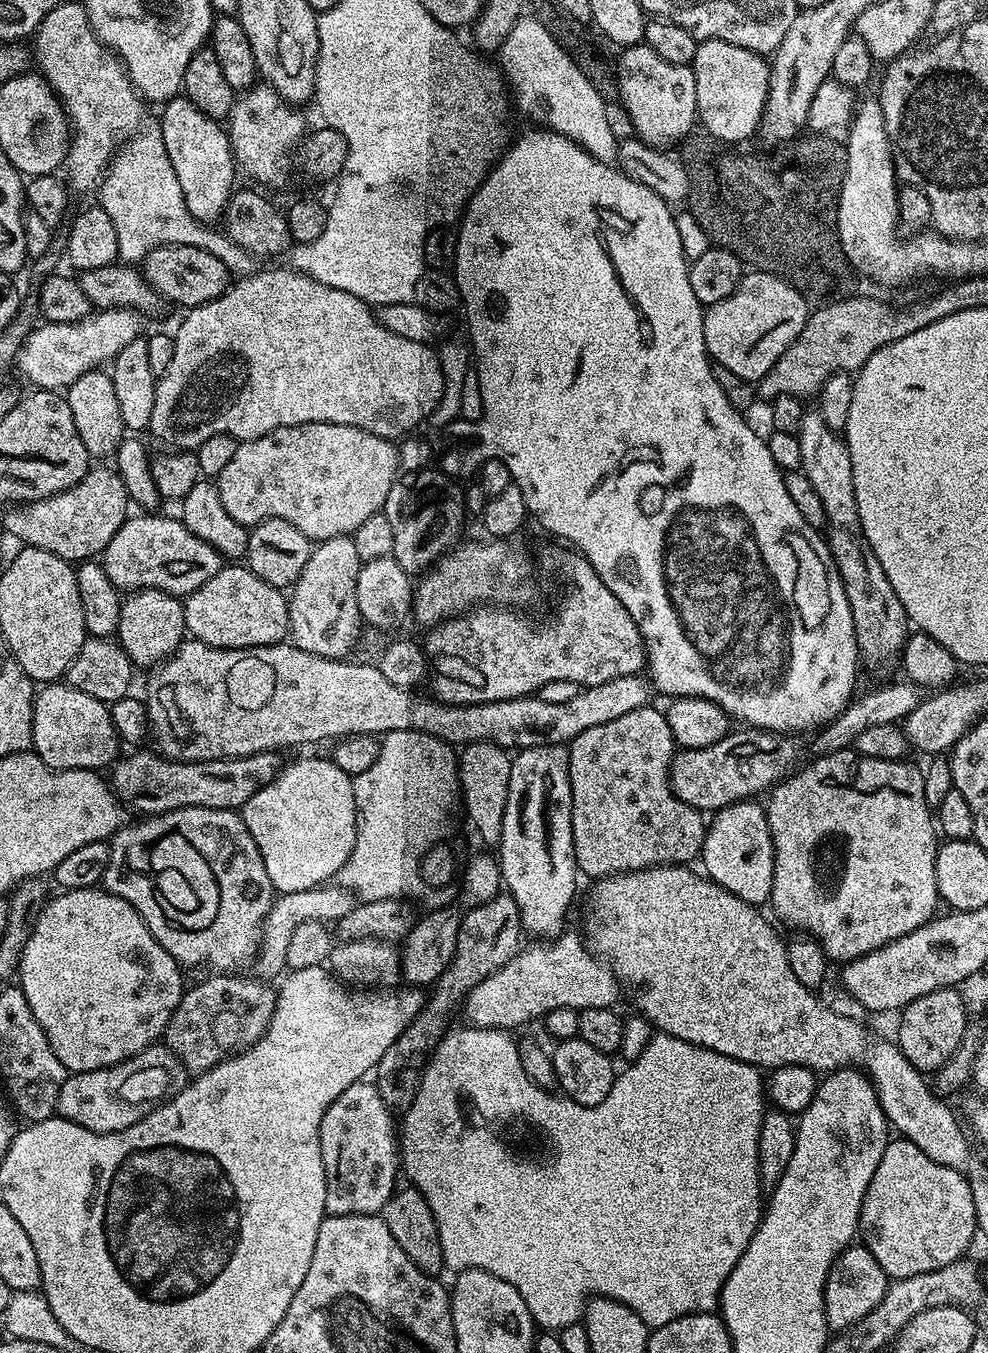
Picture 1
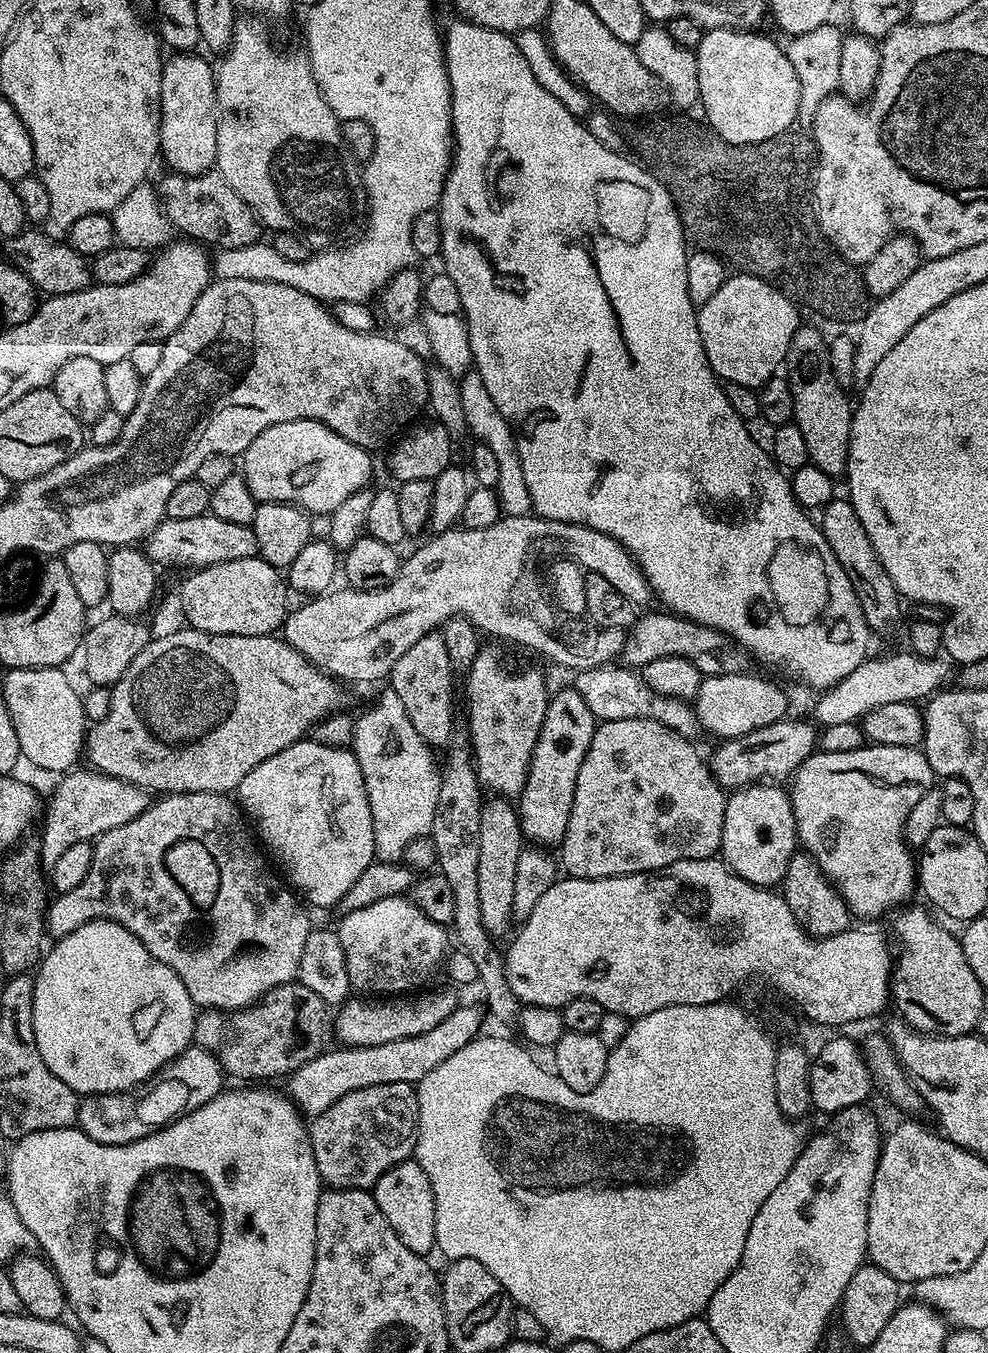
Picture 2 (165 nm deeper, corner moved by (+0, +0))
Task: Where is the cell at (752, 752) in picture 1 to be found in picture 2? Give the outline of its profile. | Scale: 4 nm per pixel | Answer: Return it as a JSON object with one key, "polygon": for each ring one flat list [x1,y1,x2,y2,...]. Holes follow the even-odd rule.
{"polygon":[[792,719,779,720,745,736,735,736,732,740,721,739,717,743,720,745,712,752,712,760,710,756,710,771,720,787,725,790,739,790,749,784,787,781,802,766,805,758,818,748,817,725,807,719]]}

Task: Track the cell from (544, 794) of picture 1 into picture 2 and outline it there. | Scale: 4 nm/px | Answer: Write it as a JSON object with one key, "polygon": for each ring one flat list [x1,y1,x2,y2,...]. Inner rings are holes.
{"polygon":[[574,686,562,689,557,696,555,693,549,699,546,718,528,767,526,786,518,797,520,828,525,841,536,846,556,846,563,841,570,822,578,770,582,770,582,758,586,758,586,750,590,746,590,738,594,738,597,723,596,715,590,706,586,706,582,694,578,694]]}

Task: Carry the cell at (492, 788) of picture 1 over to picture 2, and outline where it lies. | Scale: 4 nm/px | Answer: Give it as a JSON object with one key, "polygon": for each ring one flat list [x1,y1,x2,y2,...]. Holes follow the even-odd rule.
{"polygon":[[488,798,480,805,482,831,478,850,478,906,482,906,482,926,489,936,509,935,508,927,514,924,514,878,518,867,518,854,525,848,524,832,520,828,520,814,507,799]]}

